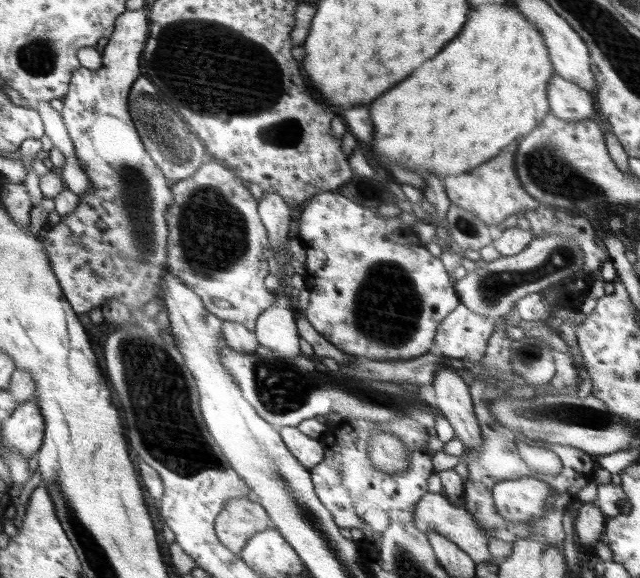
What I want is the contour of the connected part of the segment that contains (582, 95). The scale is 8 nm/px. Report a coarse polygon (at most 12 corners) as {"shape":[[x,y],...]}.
{"shape":[[555,74],[550,112],[561,120],[596,117],[593,94]]}

